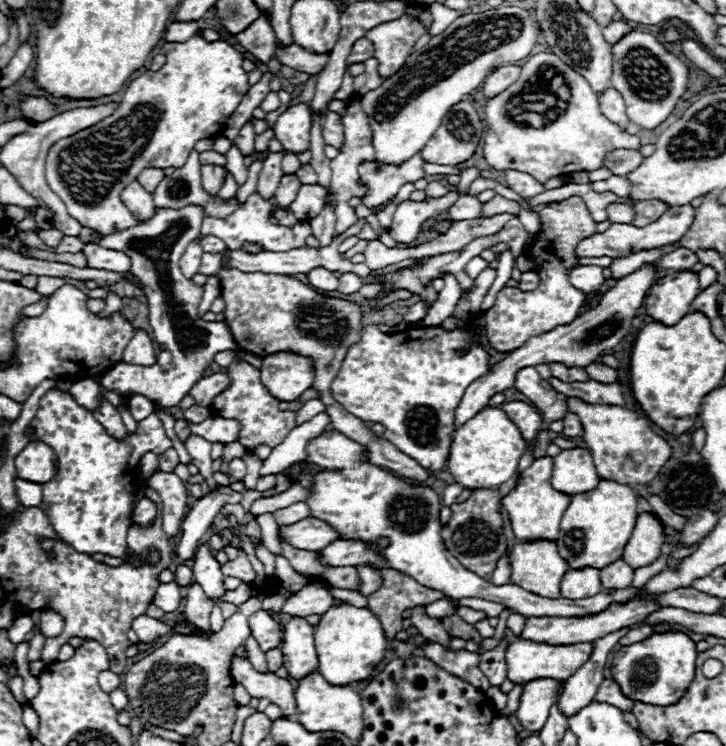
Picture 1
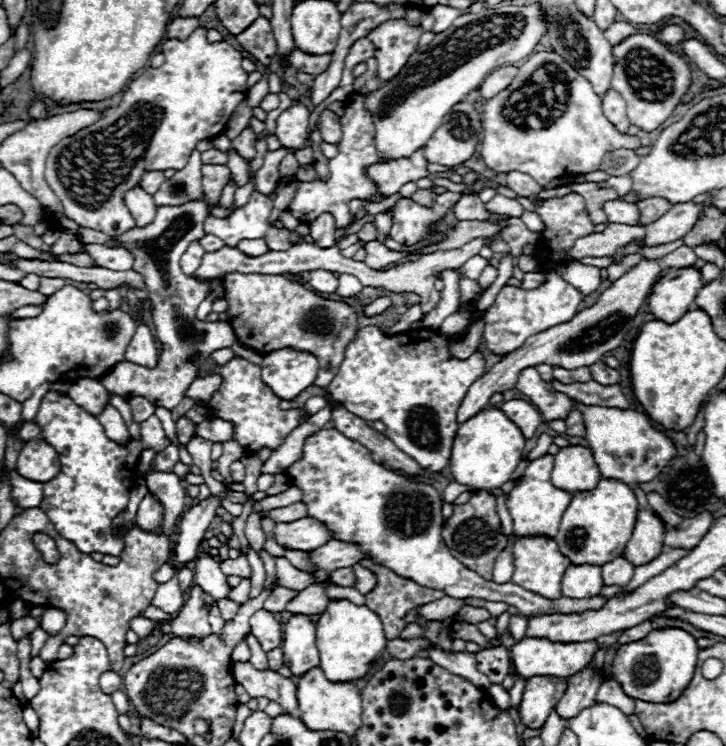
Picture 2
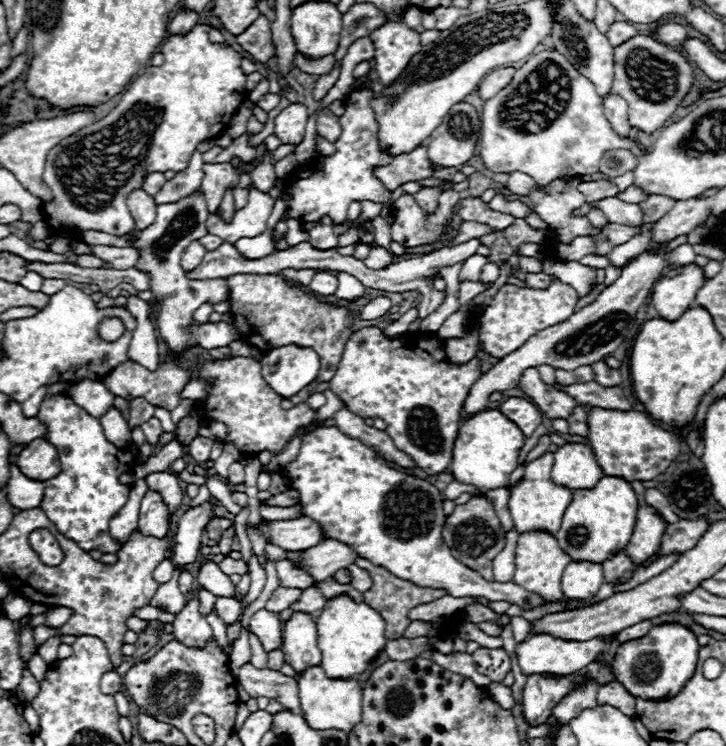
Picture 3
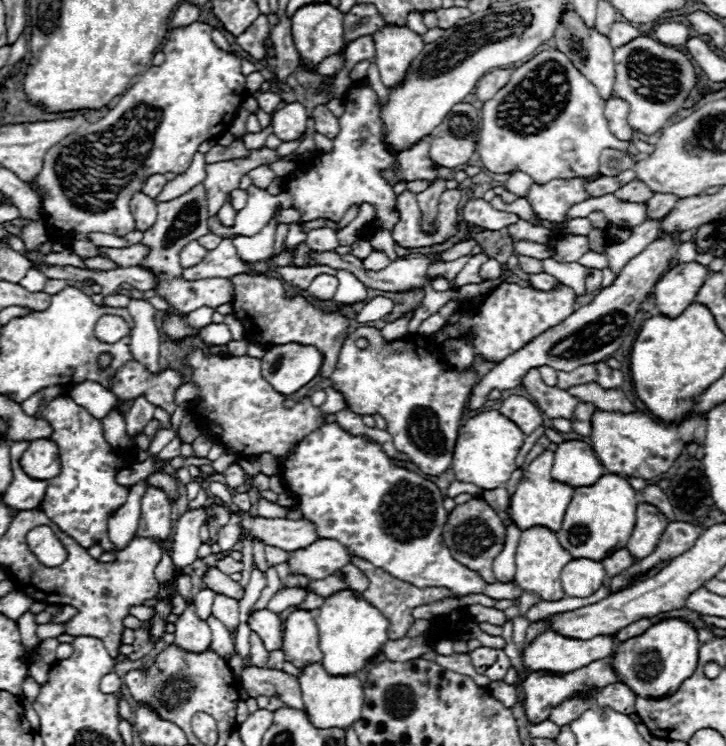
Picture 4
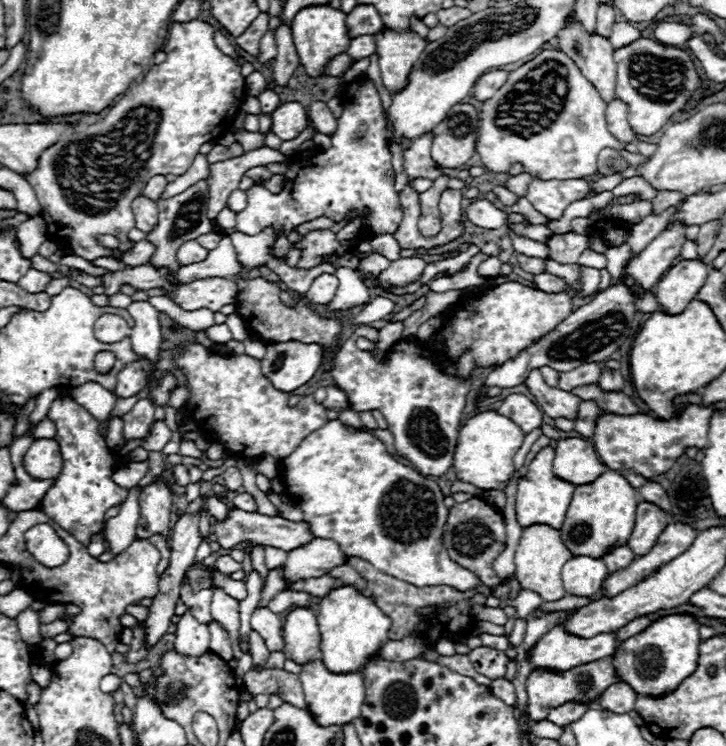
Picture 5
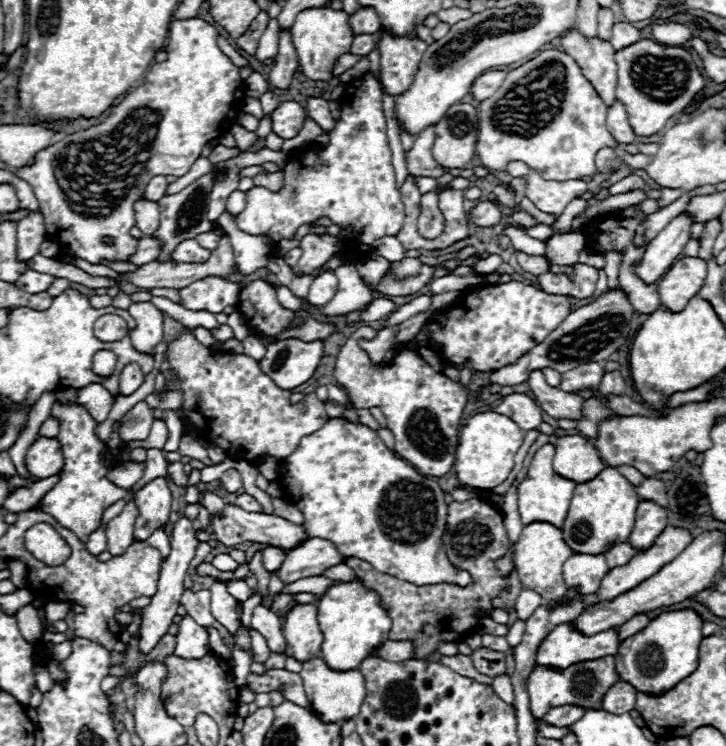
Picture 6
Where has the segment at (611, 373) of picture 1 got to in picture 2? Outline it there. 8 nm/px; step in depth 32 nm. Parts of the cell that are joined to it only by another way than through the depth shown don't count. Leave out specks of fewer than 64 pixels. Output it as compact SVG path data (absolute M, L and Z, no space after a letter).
M596 362L590 366L592 370L592 378L604 386L612 386L612 384L620 384L620 372L614 368L608 368L604 362Z

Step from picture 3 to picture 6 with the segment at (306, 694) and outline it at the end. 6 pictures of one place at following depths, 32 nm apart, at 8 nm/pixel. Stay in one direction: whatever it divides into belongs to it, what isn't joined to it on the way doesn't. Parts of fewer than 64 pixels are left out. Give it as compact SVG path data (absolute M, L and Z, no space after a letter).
M310 658L304 662L304 668L300 672L304 690L312 702L312 710L324 720L324 722L338 722L354 718L360 712L360 706L366 698L366 682L360 670L332 670L326 666L322 658Z

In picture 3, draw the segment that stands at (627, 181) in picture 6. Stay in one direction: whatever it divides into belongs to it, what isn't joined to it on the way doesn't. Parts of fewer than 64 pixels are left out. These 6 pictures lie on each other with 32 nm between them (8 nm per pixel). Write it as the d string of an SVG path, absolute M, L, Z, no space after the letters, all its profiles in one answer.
M634 185L628 187L624 192L618 193L617 198L628 203L638 204L644 201L649 195L645 193L641 188L637 188Z

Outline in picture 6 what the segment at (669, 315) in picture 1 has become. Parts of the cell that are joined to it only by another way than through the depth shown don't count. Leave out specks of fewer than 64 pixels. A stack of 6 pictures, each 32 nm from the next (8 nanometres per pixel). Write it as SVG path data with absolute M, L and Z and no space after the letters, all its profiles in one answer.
M682 256L678 258L660 280L660 302L672 312L684 310L706 280L706 260Z

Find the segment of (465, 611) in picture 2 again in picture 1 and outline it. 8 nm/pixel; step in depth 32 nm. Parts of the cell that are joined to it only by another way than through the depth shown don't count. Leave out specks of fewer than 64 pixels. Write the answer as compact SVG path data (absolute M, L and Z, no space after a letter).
M468 606L458 608L458 610L456 610L456 616L460 616L460 618L462 618L464 622L468 622L468 624L476 624L478 620L488 618L486 612L482 612L482 610L474 610L474 608L468 608Z

